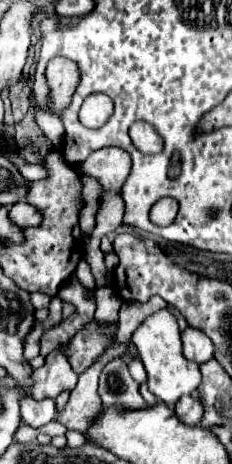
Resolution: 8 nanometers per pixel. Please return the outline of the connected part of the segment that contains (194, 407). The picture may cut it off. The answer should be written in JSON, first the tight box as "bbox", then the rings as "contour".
{"bbox":[176,395,204,425],"contour":[[[192,395],[180,397],[176,403],[176,415],[186,425],[198,425],[202,419],[202,413],[204,413],[204,407],[202,407],[200,399],[196,399]]]}

